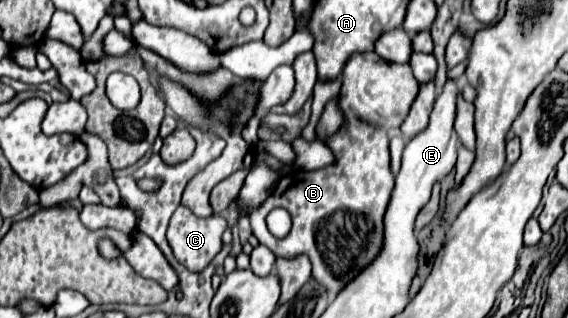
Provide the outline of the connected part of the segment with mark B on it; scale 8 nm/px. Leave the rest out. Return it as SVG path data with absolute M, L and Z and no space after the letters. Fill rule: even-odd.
M376 52L354 54L342 72L340 108L344 112L344 124L326 142L334 152L334 164L312 172L292 170L284 180L280 178L272 196L262 204L262 210L250 216L252 232L258 242L280 258L290 260L306 254L312 262L314 280L324 286L330 296L338 296L382 250L384 214L394 192L386 132L388 128L400 128L418 90L420 84L414 80L410 66L386 64ZM278 206L286 208L292 216L292 230L286 238L276 238L266 230L266 216Z

